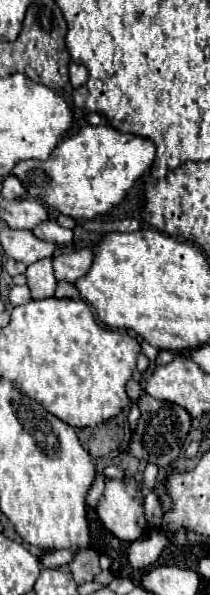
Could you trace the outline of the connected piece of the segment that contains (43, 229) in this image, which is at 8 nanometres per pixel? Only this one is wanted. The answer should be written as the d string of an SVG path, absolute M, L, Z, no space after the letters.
M42 222L38 224L34 230L34 236L40 240L48 240L48 242L58 242L58 244L68 244L72 242L72 230L66 230L62 226L58 226L56 222Z

